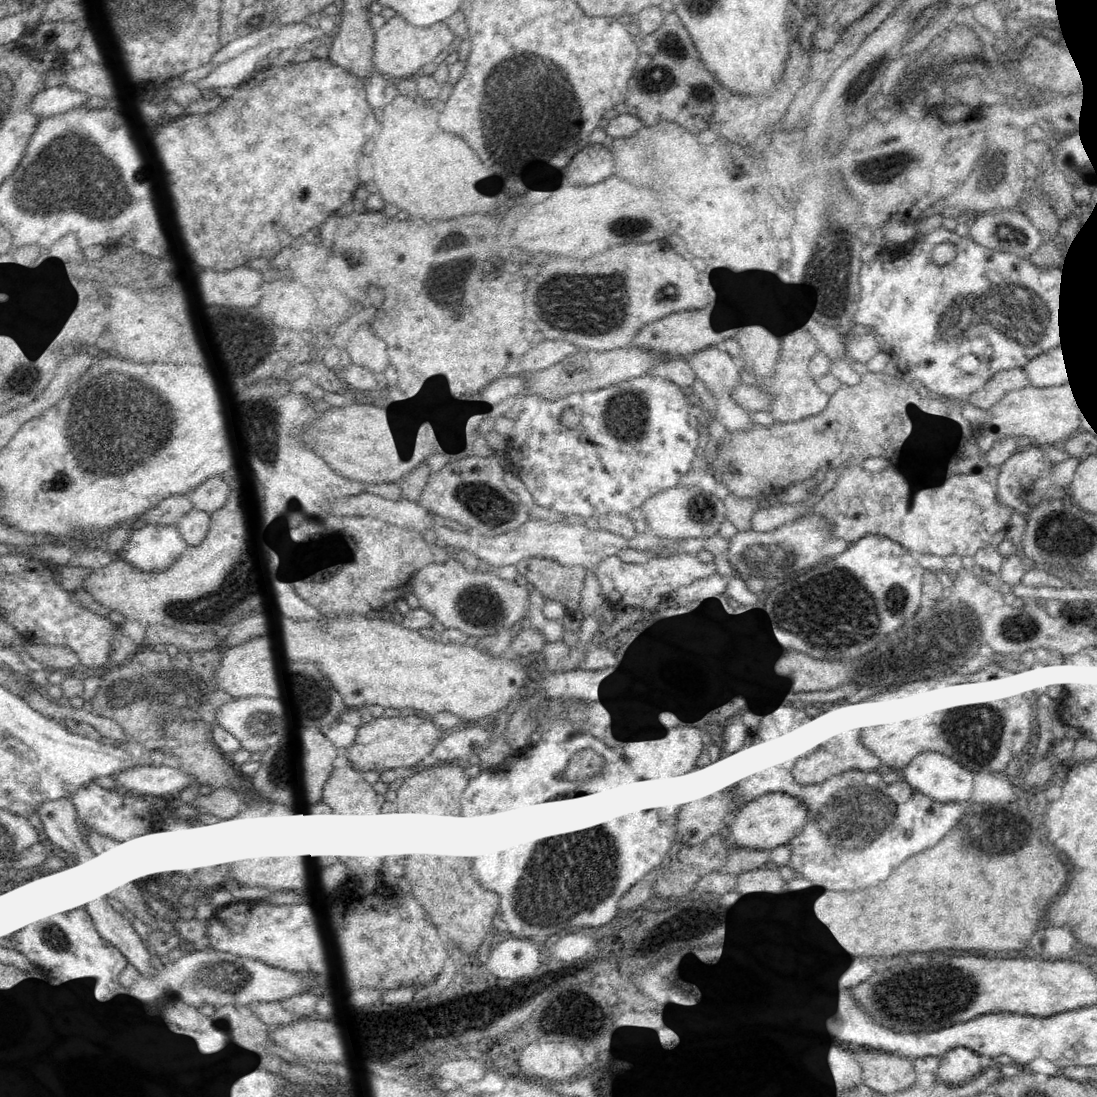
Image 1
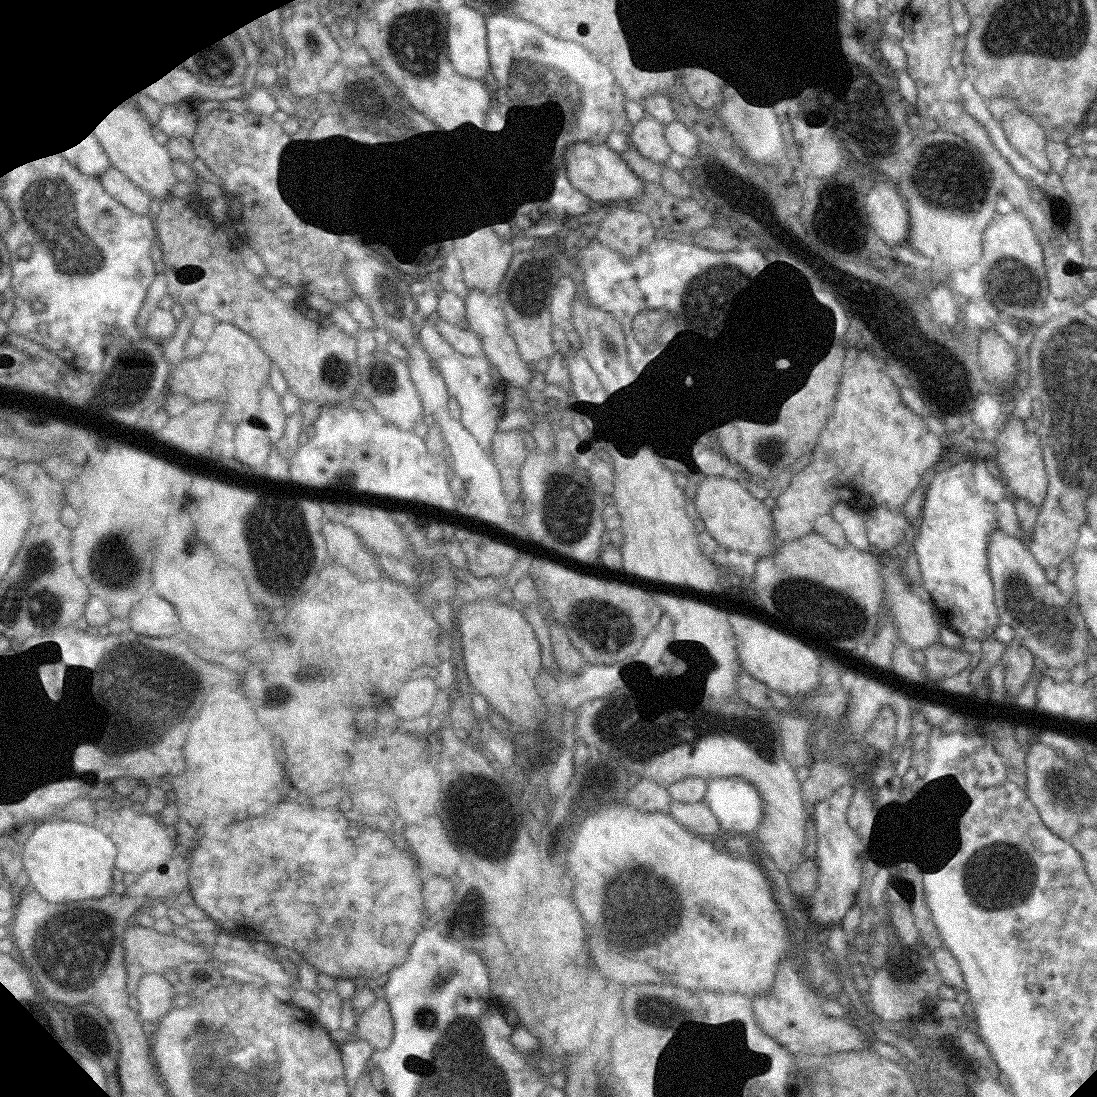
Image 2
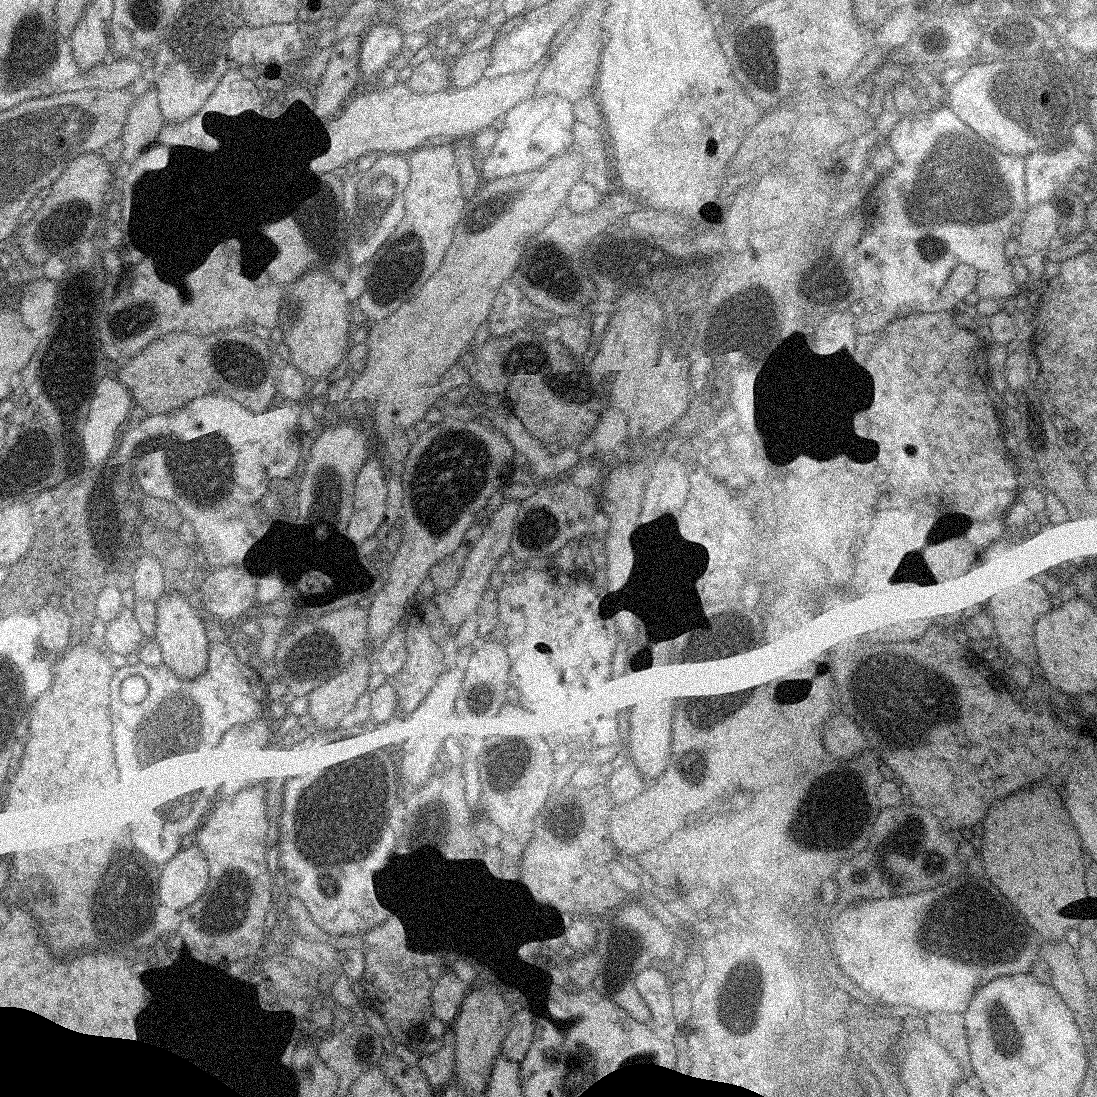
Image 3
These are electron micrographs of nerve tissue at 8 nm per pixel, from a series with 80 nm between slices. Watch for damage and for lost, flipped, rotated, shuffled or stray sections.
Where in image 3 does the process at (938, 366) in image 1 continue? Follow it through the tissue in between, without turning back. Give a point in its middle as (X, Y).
(606, 1055)

